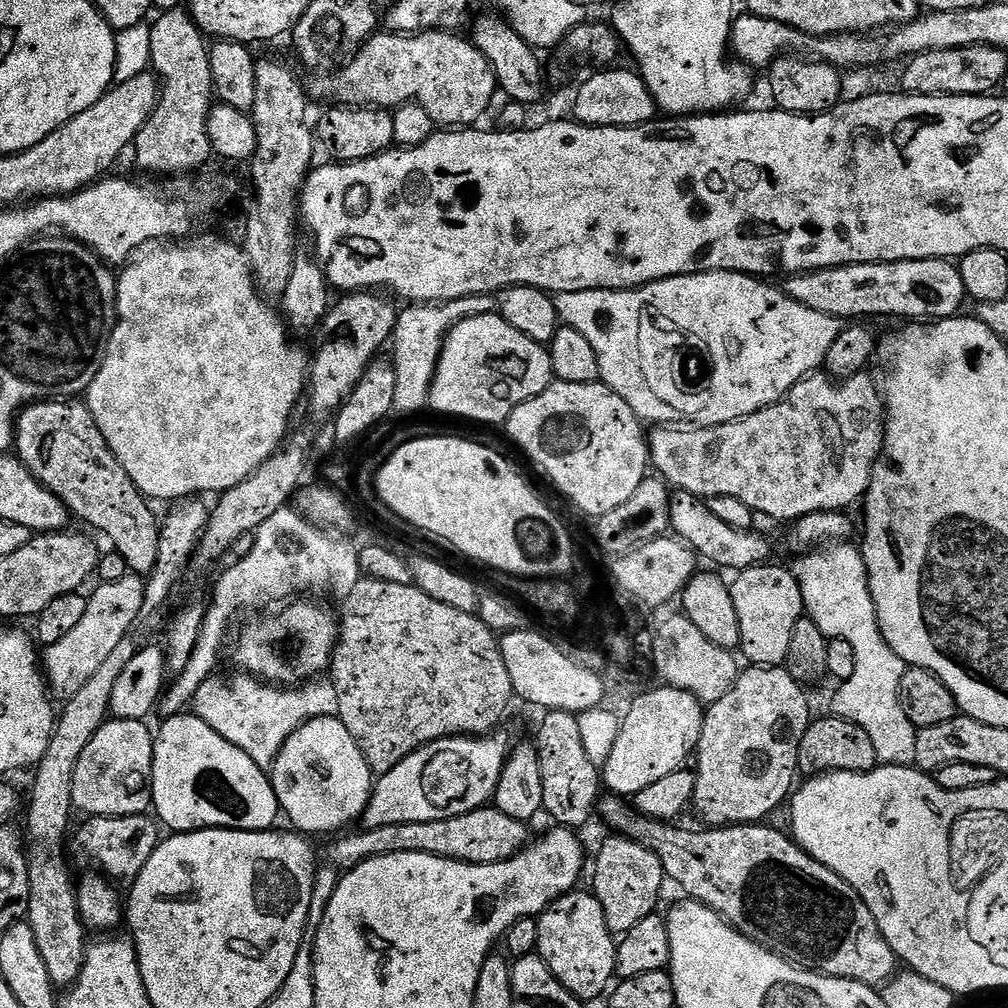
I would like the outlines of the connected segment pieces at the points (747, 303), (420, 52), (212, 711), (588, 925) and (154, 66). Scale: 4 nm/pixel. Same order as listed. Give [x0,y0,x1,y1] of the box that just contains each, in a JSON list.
[[554,272,842,428],[316,30,497,130],[194,674,338,769],[536,890,617,1002],[134,7,214,178]]

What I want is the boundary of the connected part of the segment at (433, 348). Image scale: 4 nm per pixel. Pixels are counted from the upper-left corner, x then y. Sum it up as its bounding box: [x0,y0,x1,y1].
[390,295,494,416]

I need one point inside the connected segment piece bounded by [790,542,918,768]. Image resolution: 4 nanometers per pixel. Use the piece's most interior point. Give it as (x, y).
(832, 580)

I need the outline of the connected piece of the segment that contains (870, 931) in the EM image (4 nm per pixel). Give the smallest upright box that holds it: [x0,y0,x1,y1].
[598,794,898,986]

